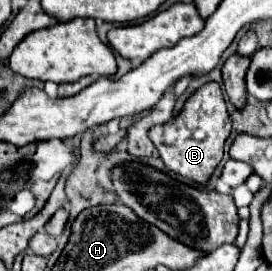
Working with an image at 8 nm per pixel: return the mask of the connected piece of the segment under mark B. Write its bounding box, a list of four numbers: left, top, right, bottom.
[150,81,232,185]

